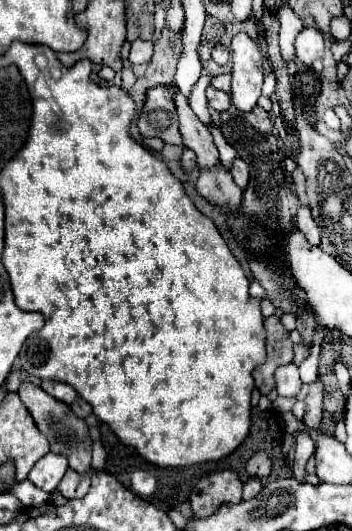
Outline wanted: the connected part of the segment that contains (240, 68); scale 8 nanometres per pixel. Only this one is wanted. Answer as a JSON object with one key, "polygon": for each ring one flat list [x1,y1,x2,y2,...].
{"polygon":[[246,33,232,39,232,105,240,111,252,111,262,95,262,57,260,49]]}

